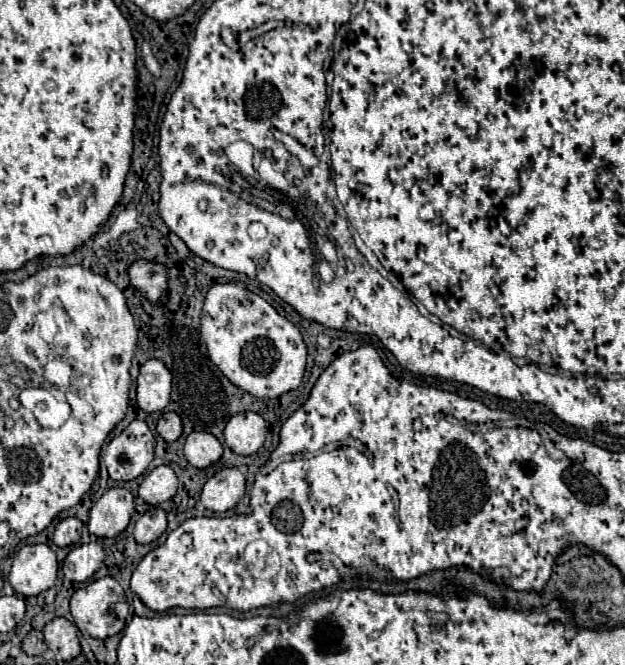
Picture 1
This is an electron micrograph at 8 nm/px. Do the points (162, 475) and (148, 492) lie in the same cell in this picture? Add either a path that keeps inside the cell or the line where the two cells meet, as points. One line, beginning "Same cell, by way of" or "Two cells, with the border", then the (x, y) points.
Same cell, by way of (157, 488)

